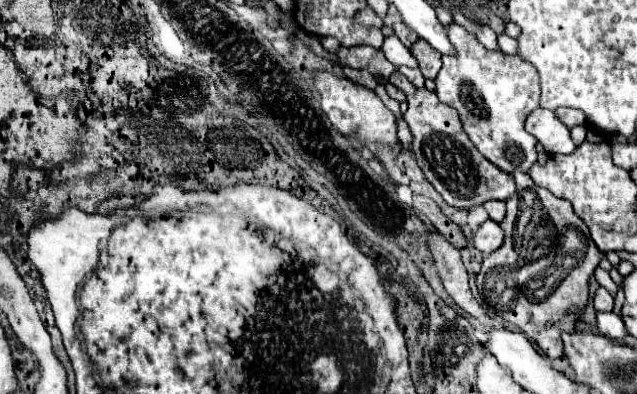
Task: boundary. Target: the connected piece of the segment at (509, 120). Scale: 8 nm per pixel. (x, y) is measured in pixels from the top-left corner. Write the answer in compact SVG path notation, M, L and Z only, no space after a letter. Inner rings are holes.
M451 24L447 34L457 48L457 58L443 56L443 66L435 78L437 96L441 102L453 106L459 112L463 130L491 164L507 174L513 174L515 170L527 172L537 162L537 140L523 128L525 118L535 108L539 108L541 84L535 66L517 56L487 50L459 24Z

